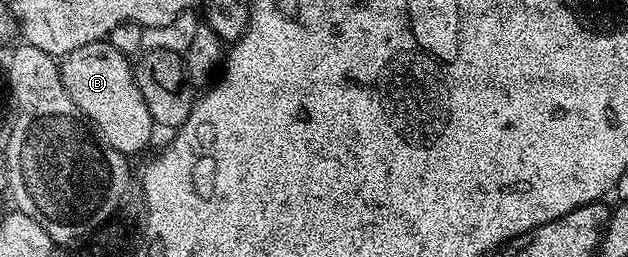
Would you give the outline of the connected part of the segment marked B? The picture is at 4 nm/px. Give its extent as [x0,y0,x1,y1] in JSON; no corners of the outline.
[61,40,157,156]

